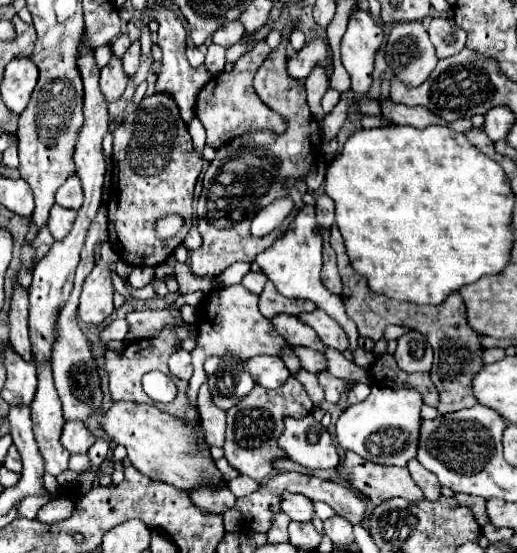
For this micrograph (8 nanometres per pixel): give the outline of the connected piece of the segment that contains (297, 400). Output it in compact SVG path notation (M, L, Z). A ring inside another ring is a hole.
M290 377L280 389L266 389L262 385L256 385L240 403L228 411L224 457L242 475L248 475L258 483L266 481L274 473L274 461L286 457L286 453L278 447L278 437L284 433L284 419L300 419L304 415L310 415L312 407L314 405L308 399L304 385L294 377Z

